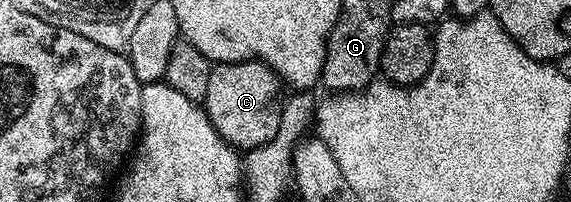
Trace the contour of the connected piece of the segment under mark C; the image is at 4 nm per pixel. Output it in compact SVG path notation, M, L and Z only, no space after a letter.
M261 59L215 64L208 75L204 108L212 127L238 151L259 149L278 134L282 118L284 82L274 68Z

